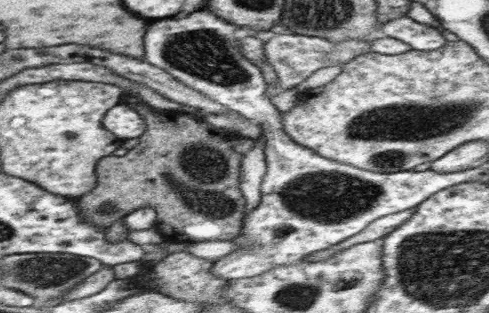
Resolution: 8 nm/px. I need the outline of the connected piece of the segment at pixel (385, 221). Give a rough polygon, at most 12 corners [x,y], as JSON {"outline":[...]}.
{"outline":[[398,211],[369,222],[359,233],[337,243],[345,249],[385,237],[413,212]]}

